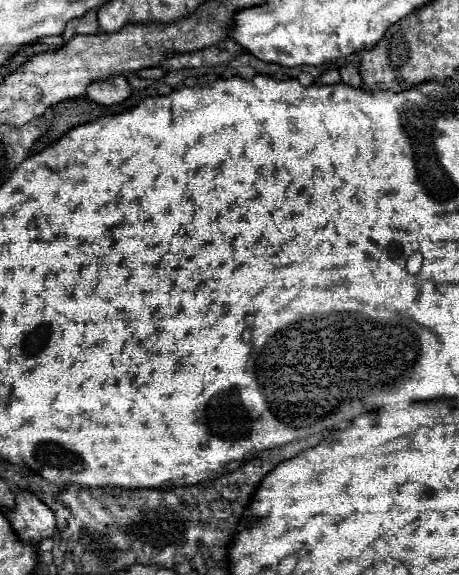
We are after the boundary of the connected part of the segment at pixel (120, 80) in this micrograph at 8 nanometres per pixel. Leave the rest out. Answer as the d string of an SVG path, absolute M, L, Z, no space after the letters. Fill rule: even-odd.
M110 76L108 80L104 82L94 82L88 86L88 98L98 102L98 104L104 104L104 106L110 106L110 104L120 104L124 102L128 96L130 96L130 84L124 76Z

